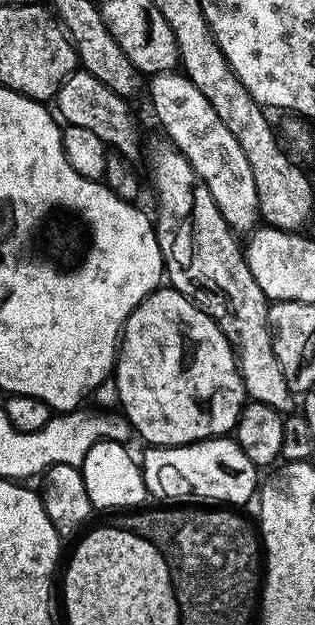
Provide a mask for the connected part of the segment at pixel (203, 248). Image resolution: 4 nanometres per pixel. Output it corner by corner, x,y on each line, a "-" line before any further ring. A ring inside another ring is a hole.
169,139
152,140
150,155
154,187
158,190
162,219
166,222
166,227
159,226
157,232
169,286
187,295
205,315
212,316
218,323
234,350
247,396
255,403
272,405
277,411
293,412
296,395
288,389
288,381
284,381
280,361
276,361
272,349
268,300
249,272
243,244
240,241
238,244
239,236
224,221
212,193
208,193
206,182

